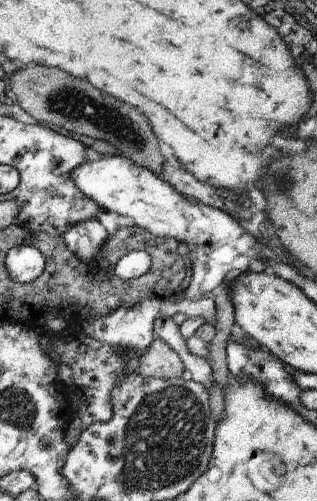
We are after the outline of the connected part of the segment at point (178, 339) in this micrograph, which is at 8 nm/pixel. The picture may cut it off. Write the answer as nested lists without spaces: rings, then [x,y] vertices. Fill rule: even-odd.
[[[158,317],[156,323],[154,323],[154,333],[158,335],[158,339],[166,341],[166,345],[170,345],[170,347],[180,355],[180,359],[184,361],[186,373],[188,373],[186,377],[188,377],[190,381],[194,381],[194,383],[204,385],[204,389],[210,391],[212,385],[214,385],[212,367],[210,367],[210,363],[208,363],[206,359],[194,357],[194,355],[188,351],[186,341],[182,339],[182,335],[180,335],[180,331],[178,331],[178,325],[176,325],[170,317],[166,317],[166,319]]]

